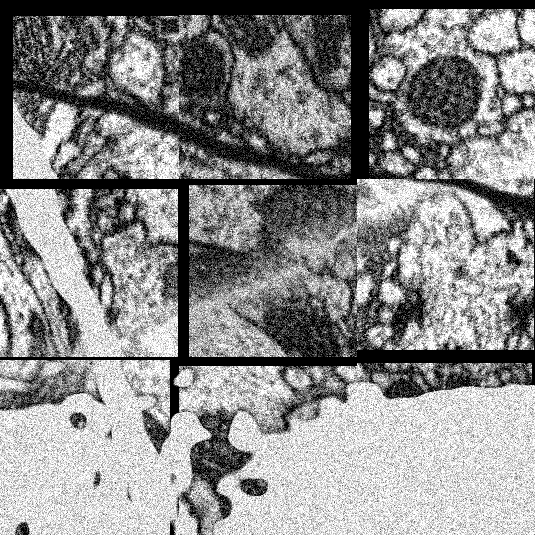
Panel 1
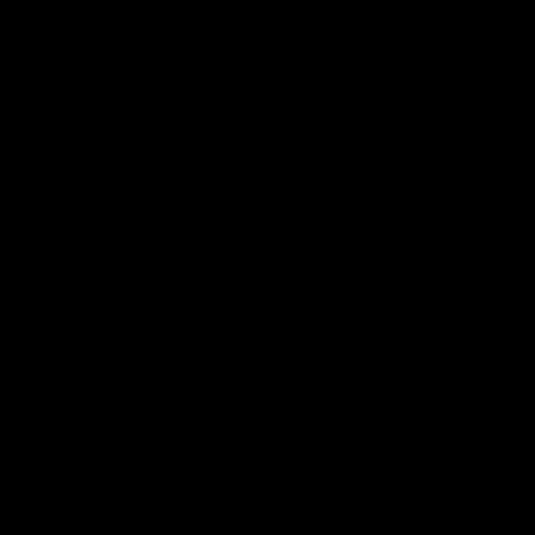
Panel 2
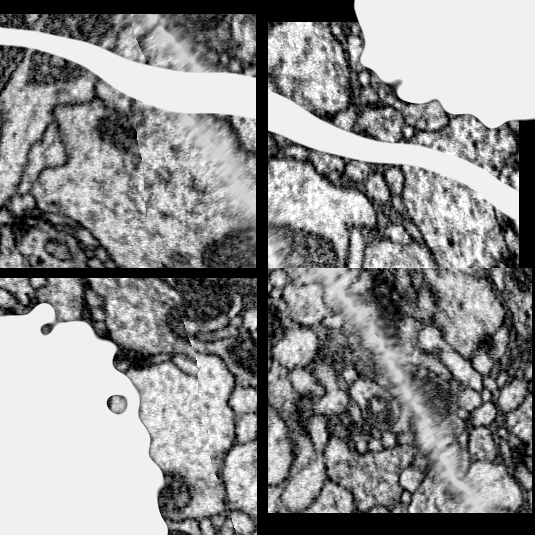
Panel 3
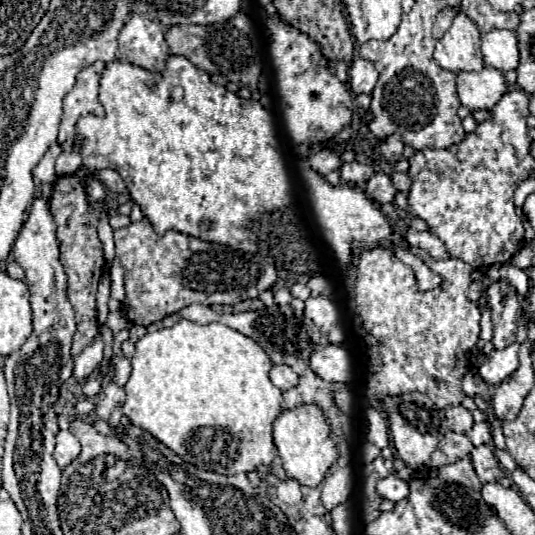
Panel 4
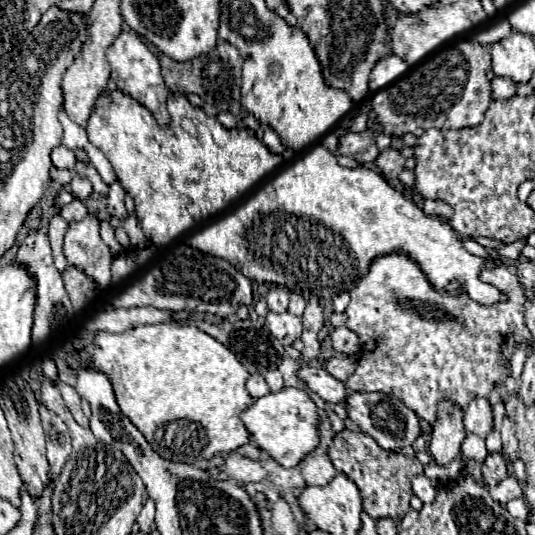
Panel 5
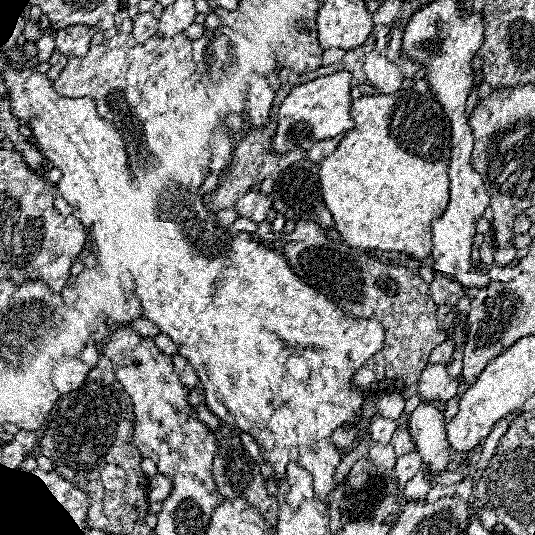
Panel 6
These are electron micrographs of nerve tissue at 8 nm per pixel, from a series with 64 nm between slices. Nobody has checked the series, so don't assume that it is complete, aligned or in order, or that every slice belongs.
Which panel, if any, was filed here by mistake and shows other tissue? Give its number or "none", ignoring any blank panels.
none

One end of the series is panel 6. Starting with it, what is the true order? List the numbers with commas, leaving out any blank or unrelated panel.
6, 5, 1, 4, 3

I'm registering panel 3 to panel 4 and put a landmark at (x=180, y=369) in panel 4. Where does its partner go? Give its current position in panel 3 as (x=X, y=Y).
(x=151, y=411)

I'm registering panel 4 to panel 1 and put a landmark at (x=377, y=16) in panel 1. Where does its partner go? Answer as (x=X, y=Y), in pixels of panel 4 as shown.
(x=359, y=14)

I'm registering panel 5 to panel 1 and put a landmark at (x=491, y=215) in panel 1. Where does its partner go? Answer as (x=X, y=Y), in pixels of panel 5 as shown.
(x=446, y=256)

